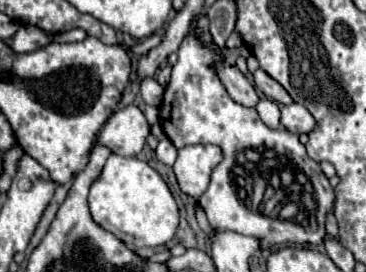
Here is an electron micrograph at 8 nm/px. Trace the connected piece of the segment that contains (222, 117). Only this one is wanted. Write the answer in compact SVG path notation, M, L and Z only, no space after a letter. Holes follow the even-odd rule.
M201 16L197 20L197 28L189 34L179 46L179 60L173 66L171 80L165 86L163 102L159 106L159 122L163 126L165 136L173 142L175 148L183 148L187 144L215 144L223 150L223 160L213 170L209 188L195 200L195 206L203 208L209 224L215 230L233 230L247 236L261 238L261 248L269 248L273 244L319 244L325 236L325 214L335 204L335 192L329 180L323 176L319 164L311 160L305 152L305 146L299 142L299 136L289 130L271 130L265 126L255 108L245 108L233 98L229 98L223 82L217 74L217 64L223 62L221 48L213 42L209 34L209 18ZM237 154L245 154L243 162L236 162Z

